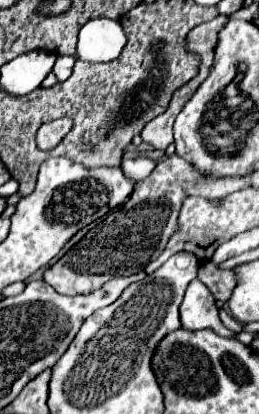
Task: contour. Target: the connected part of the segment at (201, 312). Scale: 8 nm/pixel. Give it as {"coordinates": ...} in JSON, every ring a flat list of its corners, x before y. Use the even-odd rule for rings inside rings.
{"coordinates":[[196,278,188,284,186,296,180,304,180,318,182,318,182,326,186,326,188,330,212,328,216,334,226,336,226,338,236,338,238,336,236,332,228,330,220,322,216,300,214,300,212,292,208,292,204,288,204,284]]}

